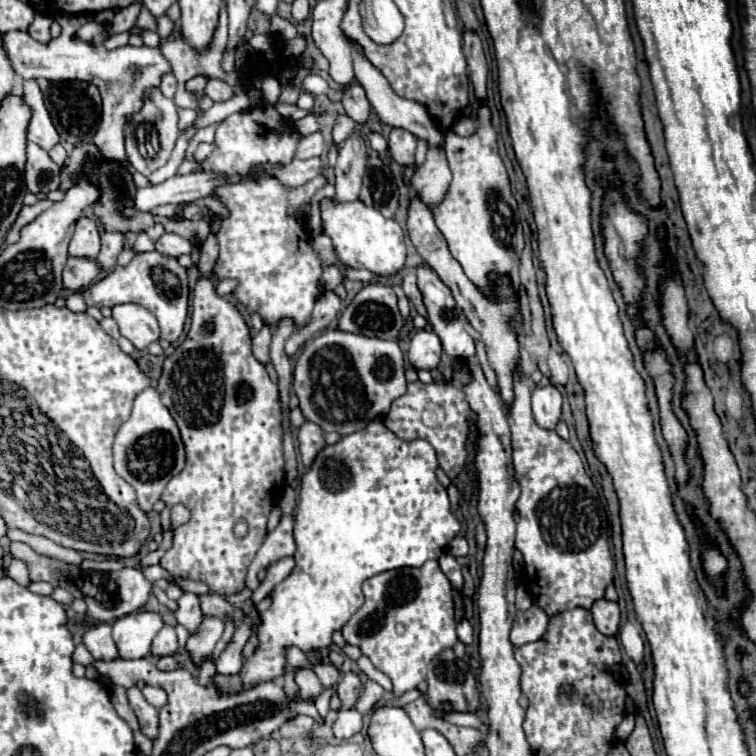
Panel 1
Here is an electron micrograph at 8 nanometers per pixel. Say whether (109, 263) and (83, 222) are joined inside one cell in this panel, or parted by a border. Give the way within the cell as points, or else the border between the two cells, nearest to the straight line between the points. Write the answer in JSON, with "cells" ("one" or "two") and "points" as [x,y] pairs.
{"cells":"two","points":[[96,258],[100,254],[101,249],[101,235],[99,228],[100,225]]}

